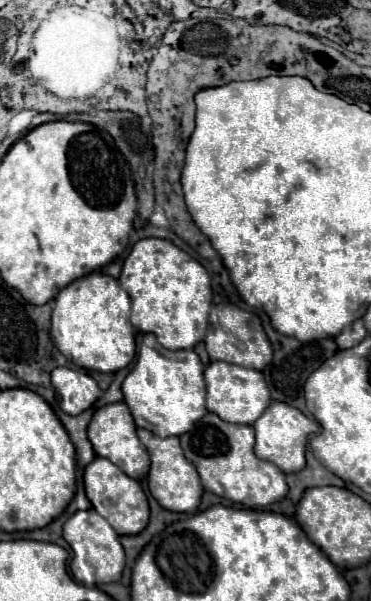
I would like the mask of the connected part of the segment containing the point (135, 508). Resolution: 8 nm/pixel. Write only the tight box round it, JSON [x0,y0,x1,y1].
[84,457,150,535]

